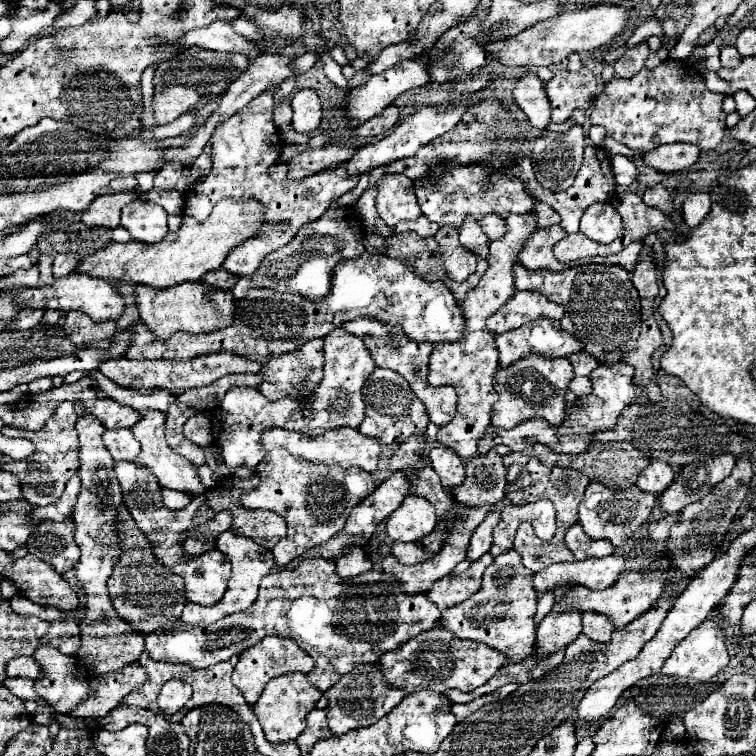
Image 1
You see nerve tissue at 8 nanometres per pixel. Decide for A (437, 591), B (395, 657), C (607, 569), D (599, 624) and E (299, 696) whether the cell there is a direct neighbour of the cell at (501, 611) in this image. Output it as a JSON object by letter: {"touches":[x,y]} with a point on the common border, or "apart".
{"A":{"touches":[474,593]},"B":{"touches":[475,641]},"C":{"touches":[533,583]},"D":"apart","E":"apart"}

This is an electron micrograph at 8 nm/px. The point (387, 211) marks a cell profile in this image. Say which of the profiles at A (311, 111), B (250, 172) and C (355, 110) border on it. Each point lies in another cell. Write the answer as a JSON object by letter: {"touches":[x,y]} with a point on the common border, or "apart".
{"A":"apart","B":"apart","C":"apart"}

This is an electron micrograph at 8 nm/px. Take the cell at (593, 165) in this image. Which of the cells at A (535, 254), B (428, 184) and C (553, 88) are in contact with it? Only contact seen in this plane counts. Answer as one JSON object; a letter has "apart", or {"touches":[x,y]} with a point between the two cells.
{"A":{"touches":[563,228]},"B":{"touches":[527,190]},"C":"apart"}

